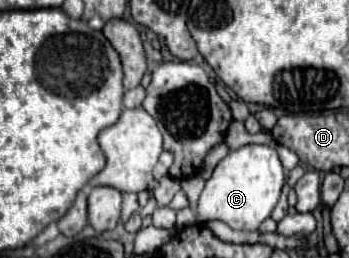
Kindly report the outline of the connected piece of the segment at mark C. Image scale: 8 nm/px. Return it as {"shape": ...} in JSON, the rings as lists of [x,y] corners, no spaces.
{"shape":[[[251,143],[235,151],[229,151],[229,155],[217,163],[211,179],[205,183],[205,189],[199,195],[195,211],[197,221],[205,225],[209,221],[219,219],[227,223],[231,229],[255,231],[277,205],[283,183],[285,183],[285,169],[275,149]]]}

